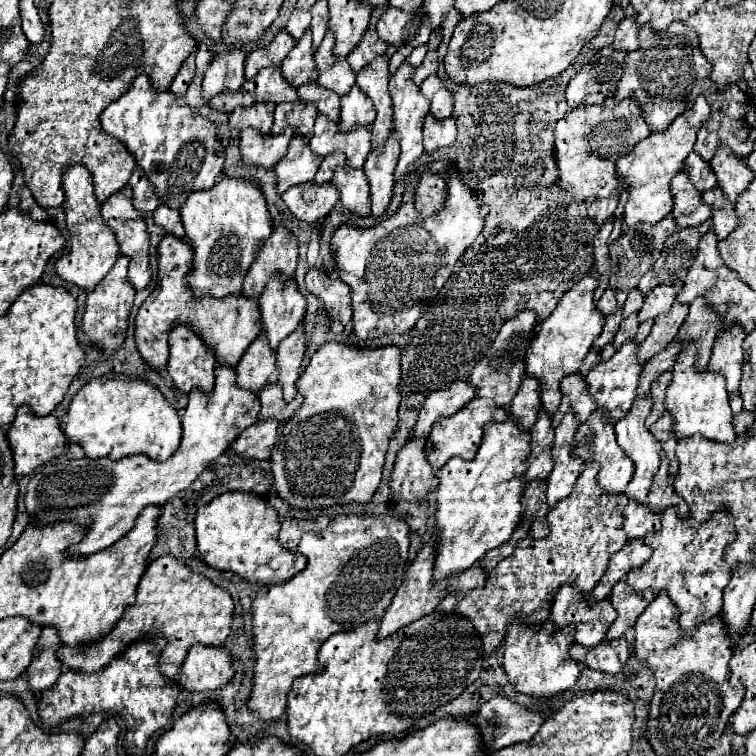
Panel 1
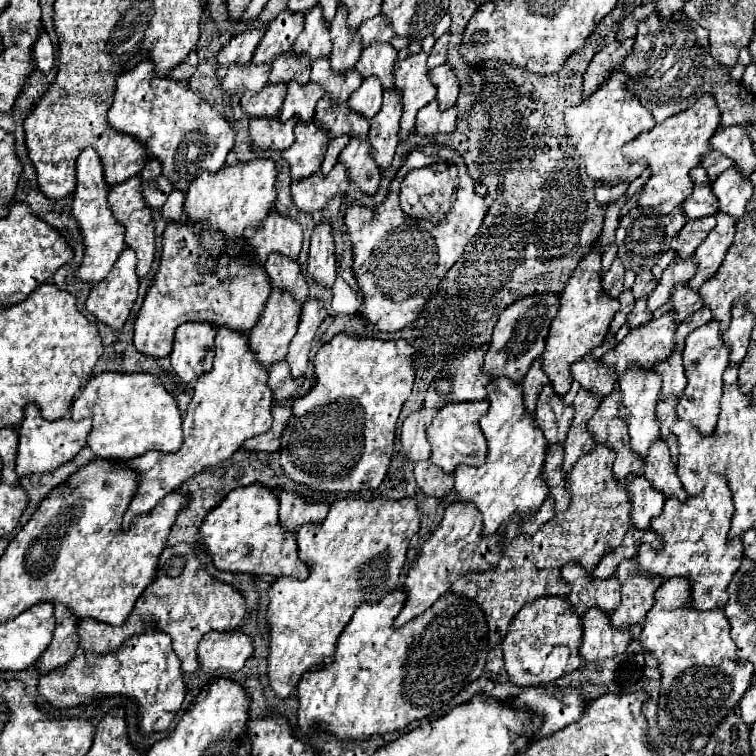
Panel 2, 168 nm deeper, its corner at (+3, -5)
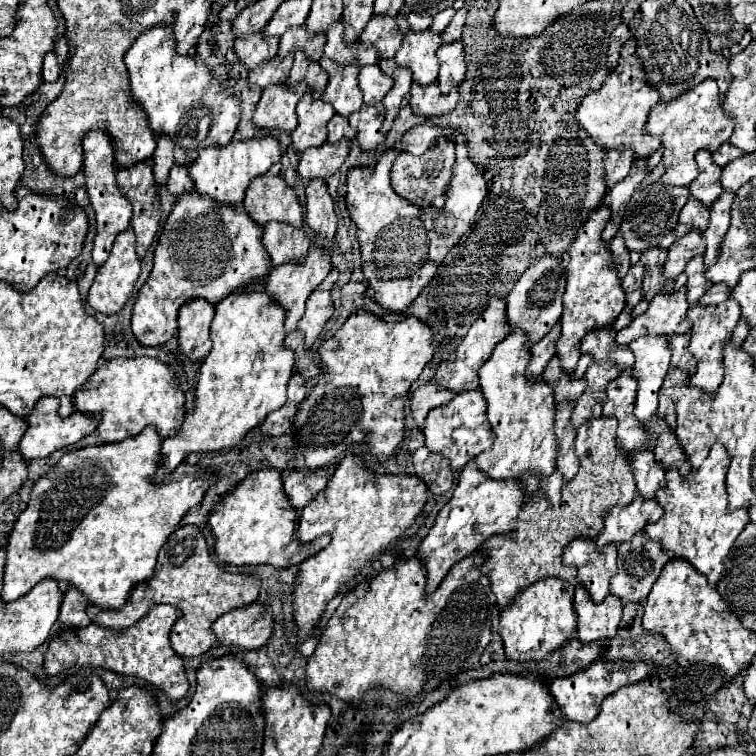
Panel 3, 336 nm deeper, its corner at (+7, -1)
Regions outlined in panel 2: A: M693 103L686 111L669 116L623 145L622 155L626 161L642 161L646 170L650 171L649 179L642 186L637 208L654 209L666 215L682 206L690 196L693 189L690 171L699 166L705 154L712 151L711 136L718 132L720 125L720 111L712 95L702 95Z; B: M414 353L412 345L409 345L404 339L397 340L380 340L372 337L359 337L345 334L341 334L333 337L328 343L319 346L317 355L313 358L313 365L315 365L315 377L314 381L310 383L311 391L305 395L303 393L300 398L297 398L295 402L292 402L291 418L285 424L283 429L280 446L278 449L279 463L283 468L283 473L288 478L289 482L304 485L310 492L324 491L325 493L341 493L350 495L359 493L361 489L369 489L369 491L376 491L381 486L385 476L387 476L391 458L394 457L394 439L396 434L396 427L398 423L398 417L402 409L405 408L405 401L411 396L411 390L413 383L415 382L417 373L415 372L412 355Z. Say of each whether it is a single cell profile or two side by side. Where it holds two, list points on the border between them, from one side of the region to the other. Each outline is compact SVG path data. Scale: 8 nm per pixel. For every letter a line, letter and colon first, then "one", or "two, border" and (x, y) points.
A: one
B: one

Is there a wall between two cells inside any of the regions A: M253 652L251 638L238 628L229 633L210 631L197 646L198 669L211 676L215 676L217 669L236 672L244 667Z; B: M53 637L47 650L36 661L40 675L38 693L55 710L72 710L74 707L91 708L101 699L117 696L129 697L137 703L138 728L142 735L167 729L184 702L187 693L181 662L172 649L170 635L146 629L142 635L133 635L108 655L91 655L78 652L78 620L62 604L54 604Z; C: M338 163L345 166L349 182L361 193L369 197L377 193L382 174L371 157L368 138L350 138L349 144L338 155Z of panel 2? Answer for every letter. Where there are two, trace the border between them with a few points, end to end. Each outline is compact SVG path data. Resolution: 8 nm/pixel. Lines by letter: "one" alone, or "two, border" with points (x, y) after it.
A: one
B: two, border (77, 651), (67, 662), (40, 676)
C: one

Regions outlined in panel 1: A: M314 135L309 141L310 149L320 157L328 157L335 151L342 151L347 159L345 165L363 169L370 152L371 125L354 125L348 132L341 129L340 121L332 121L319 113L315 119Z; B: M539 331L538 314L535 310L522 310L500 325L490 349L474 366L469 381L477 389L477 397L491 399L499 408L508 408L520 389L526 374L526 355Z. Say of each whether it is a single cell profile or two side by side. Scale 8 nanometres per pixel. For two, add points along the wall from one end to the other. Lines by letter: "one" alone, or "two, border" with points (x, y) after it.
A: one
B: one

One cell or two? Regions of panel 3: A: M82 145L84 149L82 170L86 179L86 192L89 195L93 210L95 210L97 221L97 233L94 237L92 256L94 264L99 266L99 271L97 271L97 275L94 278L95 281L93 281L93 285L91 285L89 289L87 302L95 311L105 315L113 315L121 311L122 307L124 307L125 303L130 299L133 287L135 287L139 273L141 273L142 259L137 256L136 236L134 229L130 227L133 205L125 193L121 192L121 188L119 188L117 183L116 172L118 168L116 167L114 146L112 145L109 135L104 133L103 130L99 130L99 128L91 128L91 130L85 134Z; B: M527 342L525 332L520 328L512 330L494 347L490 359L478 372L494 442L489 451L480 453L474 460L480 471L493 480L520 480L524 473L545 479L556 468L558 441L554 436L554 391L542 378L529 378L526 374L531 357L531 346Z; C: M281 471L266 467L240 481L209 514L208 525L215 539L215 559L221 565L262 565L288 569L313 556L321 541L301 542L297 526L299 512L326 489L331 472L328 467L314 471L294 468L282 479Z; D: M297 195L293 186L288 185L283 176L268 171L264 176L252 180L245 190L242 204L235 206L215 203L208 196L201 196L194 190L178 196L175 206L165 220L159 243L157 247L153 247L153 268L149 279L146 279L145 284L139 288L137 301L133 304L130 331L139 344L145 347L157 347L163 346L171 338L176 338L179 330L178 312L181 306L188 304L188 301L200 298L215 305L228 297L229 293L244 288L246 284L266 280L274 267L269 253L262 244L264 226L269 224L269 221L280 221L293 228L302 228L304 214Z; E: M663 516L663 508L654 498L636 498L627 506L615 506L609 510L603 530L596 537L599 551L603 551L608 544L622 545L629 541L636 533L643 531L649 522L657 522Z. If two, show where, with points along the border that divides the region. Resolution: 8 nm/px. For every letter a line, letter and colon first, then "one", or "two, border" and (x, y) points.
A: two, border (129, 227), (114, 240), (108, 256), (99, 266)
B: one
C: two, border (284, 479), (283, 489), (285, 497), (298, 513)
D: two, border (242, 204), (248, 215), (256, 223), (263, 226)
E: one

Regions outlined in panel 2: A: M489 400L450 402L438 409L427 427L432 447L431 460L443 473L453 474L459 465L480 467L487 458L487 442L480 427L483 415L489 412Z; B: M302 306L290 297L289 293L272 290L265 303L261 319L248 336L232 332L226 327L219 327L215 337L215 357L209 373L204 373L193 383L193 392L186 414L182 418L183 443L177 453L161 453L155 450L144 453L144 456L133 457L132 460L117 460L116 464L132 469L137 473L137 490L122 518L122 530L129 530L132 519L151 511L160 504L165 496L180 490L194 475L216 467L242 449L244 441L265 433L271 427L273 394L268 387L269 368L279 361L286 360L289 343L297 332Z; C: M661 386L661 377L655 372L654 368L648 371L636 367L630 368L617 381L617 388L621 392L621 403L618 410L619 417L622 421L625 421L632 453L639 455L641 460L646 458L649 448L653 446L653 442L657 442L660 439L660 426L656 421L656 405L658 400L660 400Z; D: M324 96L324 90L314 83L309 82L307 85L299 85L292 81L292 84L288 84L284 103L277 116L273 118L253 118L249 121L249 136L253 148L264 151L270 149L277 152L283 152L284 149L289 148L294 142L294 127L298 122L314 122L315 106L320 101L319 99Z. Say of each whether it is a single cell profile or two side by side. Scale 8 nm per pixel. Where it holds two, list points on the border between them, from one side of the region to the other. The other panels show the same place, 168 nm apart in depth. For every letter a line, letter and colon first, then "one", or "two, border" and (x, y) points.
A: one
B: two, border (248, 336), (247, 344), (250, 351), (254, 358), (267, 370)
C: one
D: two, border (277, 115), (282, 121), (292, 117), (295, 117), (298, 121)

